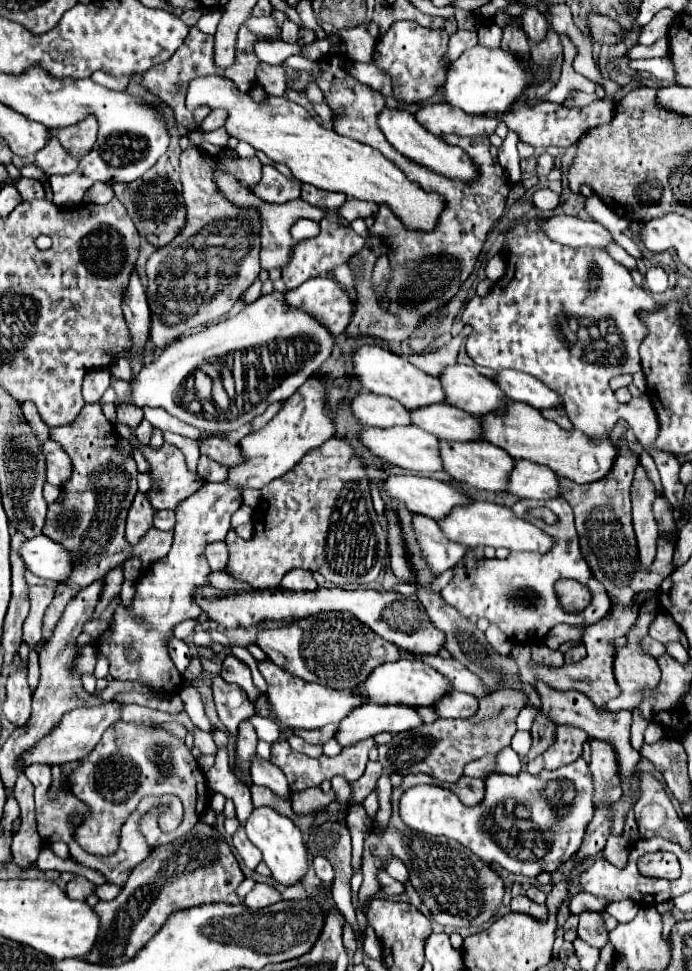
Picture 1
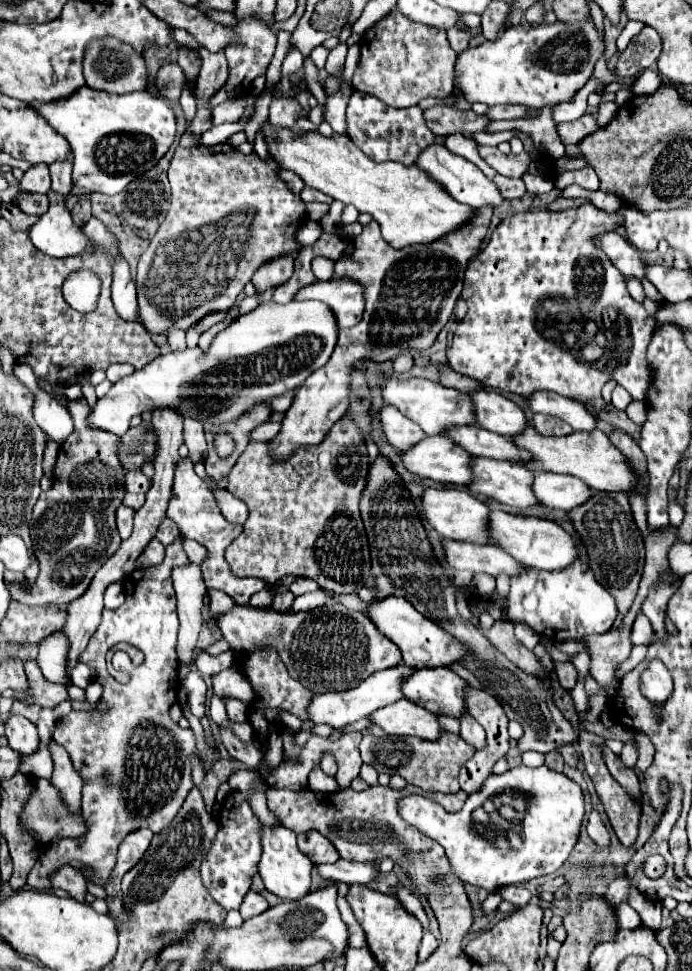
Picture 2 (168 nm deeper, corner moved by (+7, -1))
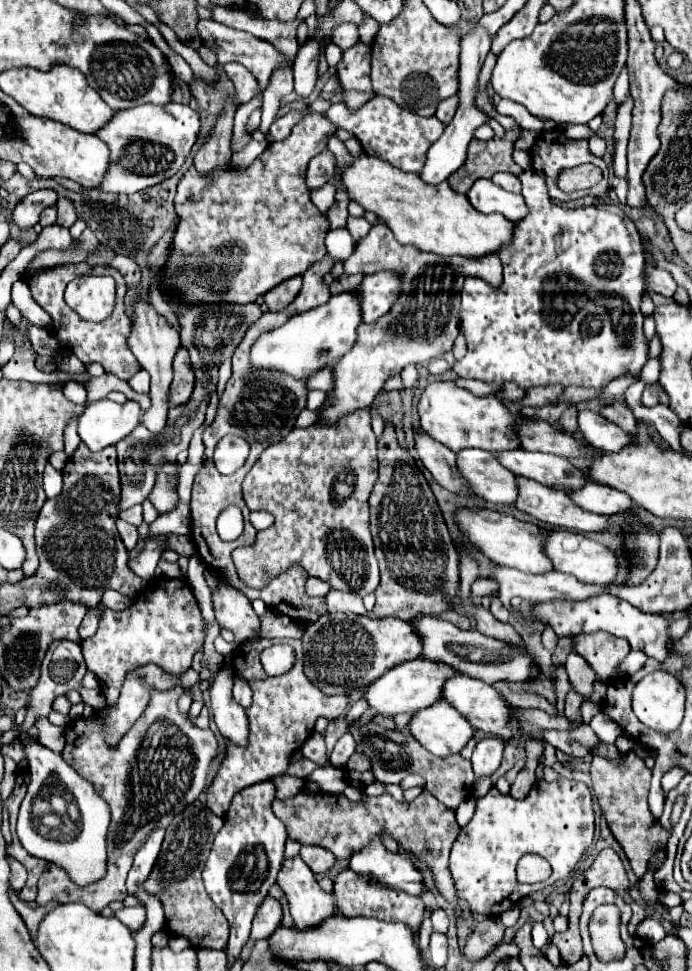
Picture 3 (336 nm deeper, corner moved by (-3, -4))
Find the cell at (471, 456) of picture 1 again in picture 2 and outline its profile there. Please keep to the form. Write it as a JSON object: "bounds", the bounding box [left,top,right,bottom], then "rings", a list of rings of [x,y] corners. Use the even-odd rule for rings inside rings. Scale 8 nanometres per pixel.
{"bounds":[468,457,538,509],"rings":[[[474,457],[472,461],[474,481],[468,487],[472,493],[482,493],[498,503],[528,509],[538,505],[532,493],[532,471],[524,465]]]}

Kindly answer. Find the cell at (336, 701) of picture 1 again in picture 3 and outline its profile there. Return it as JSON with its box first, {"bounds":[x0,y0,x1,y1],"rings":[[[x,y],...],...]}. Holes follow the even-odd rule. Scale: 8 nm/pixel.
{"bounds":[362,658,454,718],"rings":[[[416,658],[416,660],[404,662],[404,664],[388,670],[382,678],[378,678],[378,682],[374,682],[366,688],[362,698],[368,702],[368,708],[376,710],[376,714],[382,714],[382,716],[394,718],[396,714],[402,714],[402,712],[414,714],[414,710],[426,708],[432,702],[440,700],[442,686],[452,674],[454,674],[454,670],[446,664],[426,662],[426,660]]]}

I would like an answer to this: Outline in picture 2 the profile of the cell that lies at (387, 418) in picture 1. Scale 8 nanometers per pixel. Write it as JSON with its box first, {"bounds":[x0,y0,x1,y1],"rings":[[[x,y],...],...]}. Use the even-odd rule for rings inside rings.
{"bounds":[380,405,424,451],"rings":[[[386,405],[382,409],[380,419],[384,425],[384,433],[388,437],[388,443],[394,445],[398,451],[408,451],[412,443],[424,437],[424,431],[420,431],[420,427],[412,423],[408,417],[400,415],[400,411],[396,411],[396,407],[392,405]]]}

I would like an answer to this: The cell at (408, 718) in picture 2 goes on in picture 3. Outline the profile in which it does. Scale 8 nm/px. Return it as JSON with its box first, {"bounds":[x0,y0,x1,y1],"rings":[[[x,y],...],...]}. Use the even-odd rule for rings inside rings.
{"bounds":[408,700,474,756],"rings":[[[444,700],[414,712],[408,730],[422,746],[426,746],[426,750],[438,756],[460,752],[474,736],[466,718]]]}

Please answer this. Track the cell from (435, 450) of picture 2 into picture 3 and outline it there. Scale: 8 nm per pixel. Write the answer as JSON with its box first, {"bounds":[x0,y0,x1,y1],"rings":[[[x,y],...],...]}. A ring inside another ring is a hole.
{"bounds":[456,448,514,504],"rings":[[[462,448],[456,454],[456,466],[476,496],[494,504],[514,504],[514,474],[506,470],[492,452],[480,448]]]}

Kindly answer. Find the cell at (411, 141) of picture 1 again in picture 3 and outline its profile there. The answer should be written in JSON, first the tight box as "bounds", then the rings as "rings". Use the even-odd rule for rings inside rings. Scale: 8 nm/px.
{"bounds":[466,178,528,222],"rings":[[[486,178],[476,180],[466,196],[478,212],[484,212],[484,214],[500,212],[510,222],[518,222],[528,214],[526,202],[520,194],[512,194]]]}

